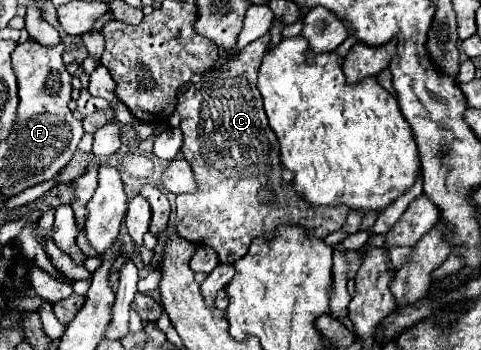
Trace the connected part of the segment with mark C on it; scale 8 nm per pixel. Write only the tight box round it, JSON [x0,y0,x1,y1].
[176,33,348,263]

